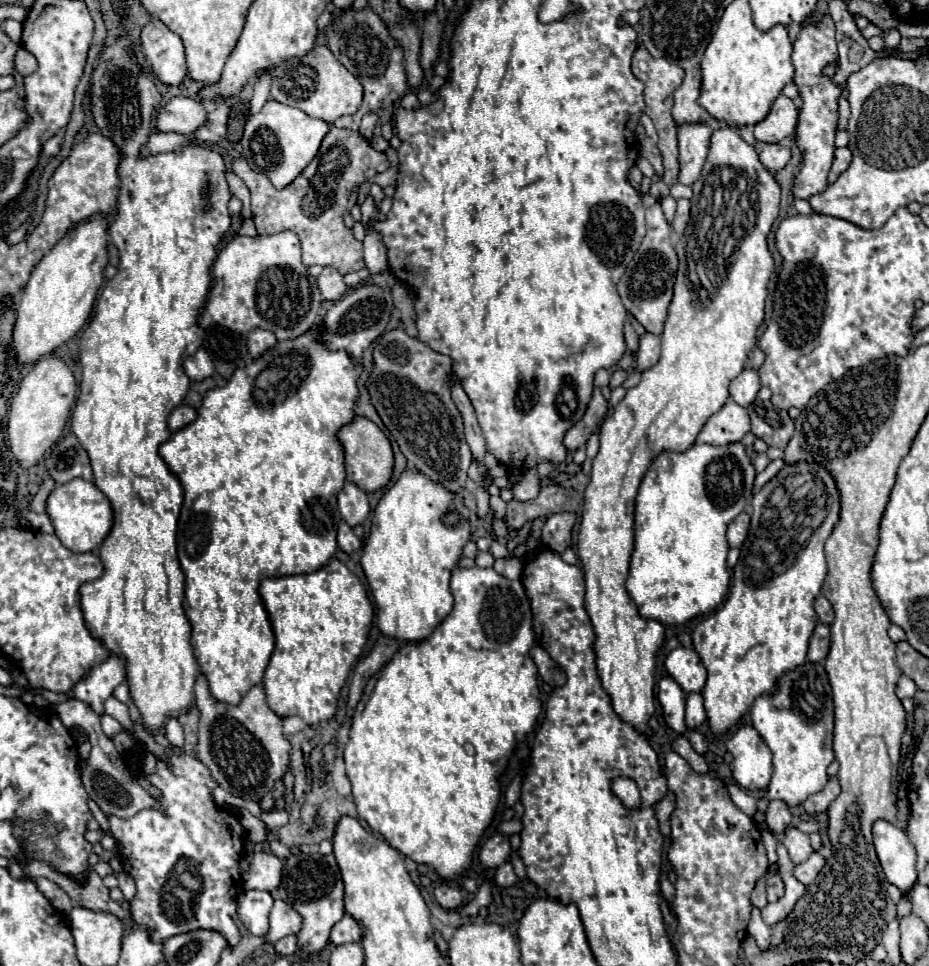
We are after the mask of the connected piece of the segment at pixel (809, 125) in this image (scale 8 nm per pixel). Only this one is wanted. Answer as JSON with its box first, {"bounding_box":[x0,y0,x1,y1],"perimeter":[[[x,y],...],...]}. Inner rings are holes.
{"bounding_box":[792,14,842,200],"perimeter":[[[826,14],[818,24],[810,24],[810,26],[802,26],[800,34],[794,42],[794,54],[792,54],[792,62],[794,62],[794,84],[798,86],[800,98],[802,98],[802,108],[800,108],[800,116],[798,116],[798,124],[796,124],[796,144],[802,152],[802,166],[800,172],[794,178],[794,196],[808,200],[812,194],[822,192],[828,184],[826,176],[830,170],[830,164],[834,160],[834,136],[836,136],[836,128],[838,128],[838,98],[842,88],[838,84],[832,82],[832,76],[826,76],[822,70],[828,64],[838,62],[838,48],[836,48],[836,28],[834,22],[830,18],[830,14]]]}

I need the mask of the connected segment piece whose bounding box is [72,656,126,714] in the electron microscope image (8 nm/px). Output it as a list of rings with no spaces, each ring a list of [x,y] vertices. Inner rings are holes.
[[[110,656],[100,666],[88,670],[88,674],[74,686],[72,696],[88,704],[96,714],[104,714],[104,702],[112,696],[114,688],[126,680],[124,658]]]

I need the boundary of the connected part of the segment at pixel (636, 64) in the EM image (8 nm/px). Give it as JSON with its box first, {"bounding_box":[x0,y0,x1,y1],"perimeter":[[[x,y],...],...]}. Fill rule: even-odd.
{"bounding_box":[632,46,684,186],"perimeter":[[[640,46],[636,52],[634,52],[634,58],[632,58],[632,72],[636,78],[640,78],[644,82],[644,102],[646,102],[646,114],[652,118],[654,126],[656,126],[656,132],[658,132],[658,148],[662,152],[662,158],[664,158],[664,182],[668,186],[676,184],[678,180],[678,170],[680,170],[680,164],[678,164],[678,136],[676,136],[676,124],[672,120],[672,94],[674,90],[682,84],[682,78],[684,78],[684,70],[676,64],[670,64],[668,60],[656,60],[652,58],[652,54]]]}

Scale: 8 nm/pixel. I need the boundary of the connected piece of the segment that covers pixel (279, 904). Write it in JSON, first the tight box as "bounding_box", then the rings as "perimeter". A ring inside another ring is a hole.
{"bounding_box":[266,900,302,944],"perimeter":[[[276,900],[274,908],[270,912],[270,930],[266,936],[274,944],[276,940],[280,940],[288,934],[298,934],[300,926],[302,926],[302,916],[286,902]]]}

